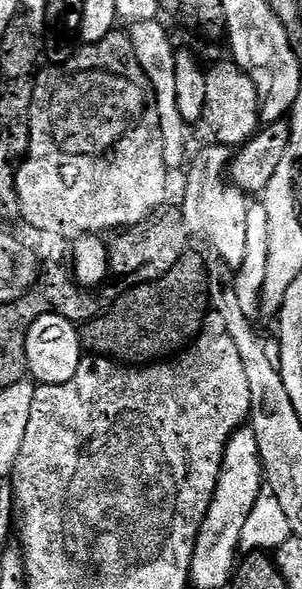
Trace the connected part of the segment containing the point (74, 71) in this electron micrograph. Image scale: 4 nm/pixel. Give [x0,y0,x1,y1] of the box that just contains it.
[17,29,171,241]

